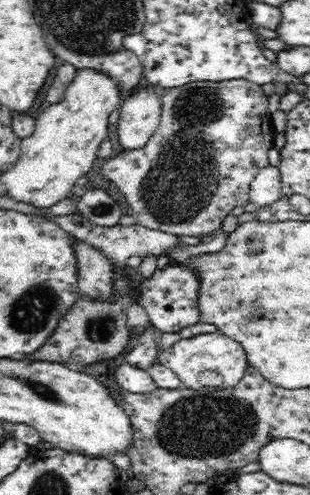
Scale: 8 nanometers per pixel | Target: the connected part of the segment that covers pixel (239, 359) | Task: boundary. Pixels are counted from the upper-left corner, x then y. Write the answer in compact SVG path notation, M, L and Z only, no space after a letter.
M219 332L198 334L197 336L180 339L172 346L161 349L157 354L156 362L168 366L183 382L183 386L191 390L201 390L203 384L199 382L199 376L203 372L217 372L223 376L223 382L218 387L228 389L241 382L245 371L248 369L248 360L242 346L233 338Z

